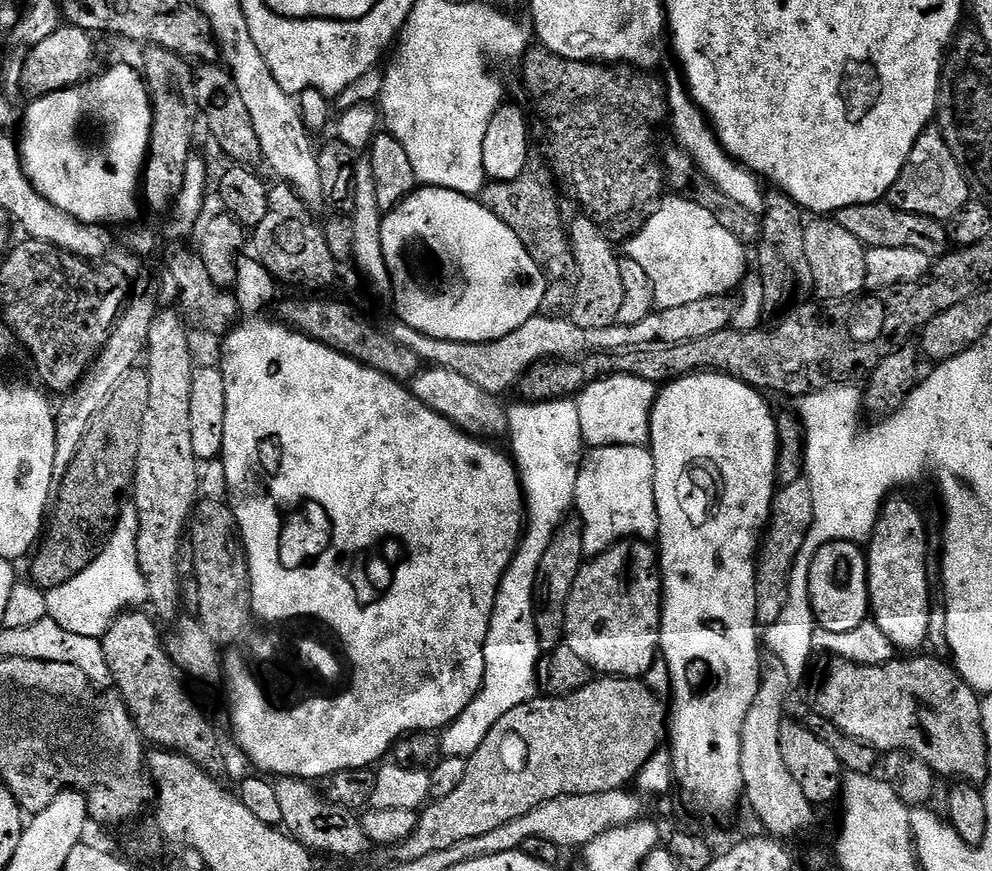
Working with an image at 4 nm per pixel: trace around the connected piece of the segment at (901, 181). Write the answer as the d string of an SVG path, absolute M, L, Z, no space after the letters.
M926 130L916 139L886 200L893 208L941 222L951 221L965 211L964 203L970 200L968 184L939 131Z

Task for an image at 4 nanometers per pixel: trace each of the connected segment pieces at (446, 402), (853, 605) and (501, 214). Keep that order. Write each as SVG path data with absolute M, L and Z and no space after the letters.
M435 366L425 367L423 370L416 373L410 381L410 391L421 404L425 404L427 408L437 413L439 416L444 416L449 423L455 425L461 432L467 433L469 436L477 438L492 438L488 436L496 436L507 433L508 430L508 414L505 405L500 405L501 402L497 397L490 395L489 392L478 390L472 382L462 378L460 374L454 374L452 370L438 368Z
M835 540L833 544L823 544L816 551L810 566L809 602L815 623L826 632L846 634L869 619L868 557L859 543Z
M528 179L485 183L482 203L507 228L512 229L519 236L524 247L532 253L537 265L542 266L549 277L556 276L560 272L560 264L569 263L570 244L566 236L560 233L560 220L556 217L555 210L550 205L544 204L543 186L536 180Z

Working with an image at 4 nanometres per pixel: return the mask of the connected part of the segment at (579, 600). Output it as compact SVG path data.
M639 538L631 542L617 542L580 565L580 571L568 589L568 599L564 601L563 643L588 664L593 673L625 678L643 677L643 672L650 671L652 663L658 660L661 607L662 581L657 549Z

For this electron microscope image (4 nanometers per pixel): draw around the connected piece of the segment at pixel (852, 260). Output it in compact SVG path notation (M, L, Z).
M812 218L803 225L804 254L803 263L808 263L812 284L824 302L839 302L855 297L865 291L864 257L866 249L852 234L846 234L828 218Z

